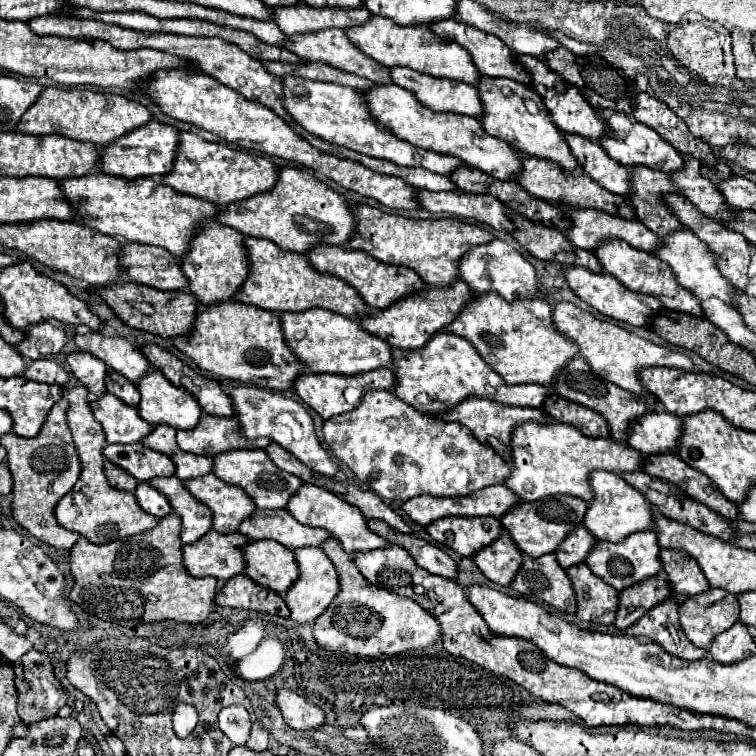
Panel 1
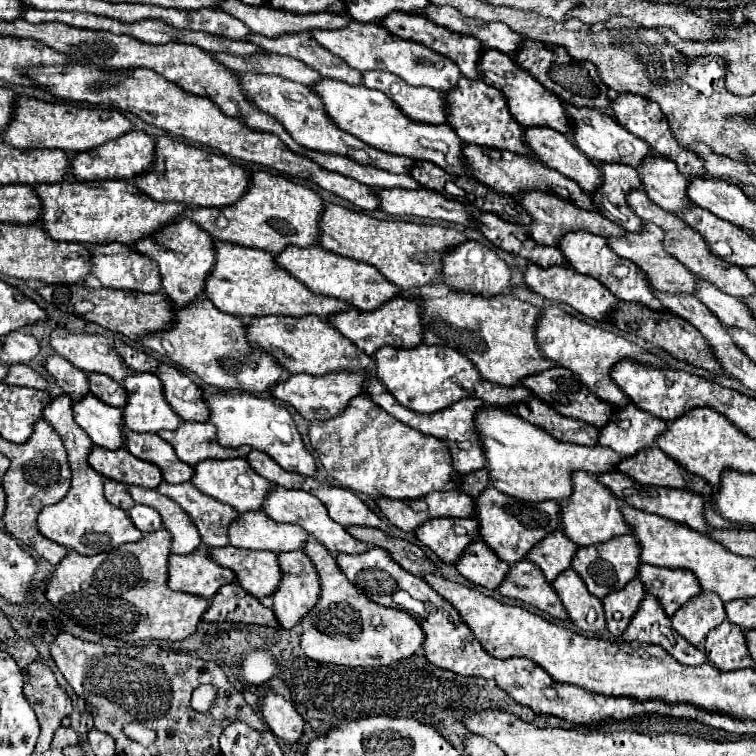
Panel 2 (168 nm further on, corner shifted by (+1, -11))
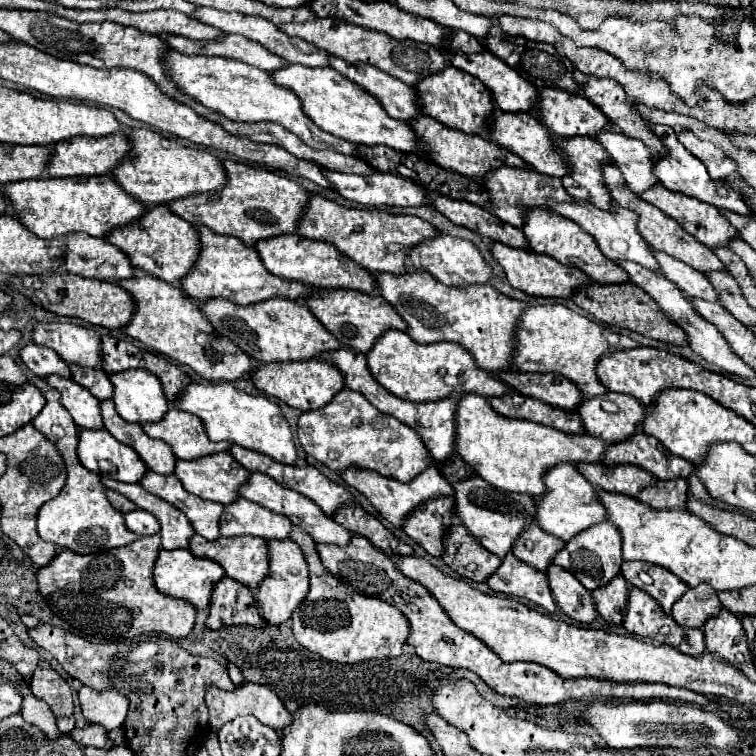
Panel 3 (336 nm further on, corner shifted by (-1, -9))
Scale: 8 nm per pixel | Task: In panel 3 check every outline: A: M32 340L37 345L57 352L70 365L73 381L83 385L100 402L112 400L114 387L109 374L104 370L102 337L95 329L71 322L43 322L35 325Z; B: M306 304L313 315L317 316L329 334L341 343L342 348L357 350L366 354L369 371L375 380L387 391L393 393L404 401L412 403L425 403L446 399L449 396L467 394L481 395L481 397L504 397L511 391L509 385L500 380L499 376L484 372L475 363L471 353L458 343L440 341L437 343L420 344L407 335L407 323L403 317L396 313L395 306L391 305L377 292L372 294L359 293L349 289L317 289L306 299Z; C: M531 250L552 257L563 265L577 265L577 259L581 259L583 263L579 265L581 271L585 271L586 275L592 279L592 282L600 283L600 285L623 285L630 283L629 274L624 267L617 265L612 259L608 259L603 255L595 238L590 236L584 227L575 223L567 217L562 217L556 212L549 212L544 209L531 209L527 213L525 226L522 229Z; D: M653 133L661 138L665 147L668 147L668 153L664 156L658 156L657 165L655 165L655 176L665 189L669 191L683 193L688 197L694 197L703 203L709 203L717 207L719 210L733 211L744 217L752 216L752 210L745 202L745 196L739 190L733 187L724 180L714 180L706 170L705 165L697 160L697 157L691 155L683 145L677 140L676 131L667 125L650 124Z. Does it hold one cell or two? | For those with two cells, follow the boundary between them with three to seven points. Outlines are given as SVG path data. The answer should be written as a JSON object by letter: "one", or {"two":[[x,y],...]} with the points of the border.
{"A":{"two":[[70,366],[78,364],[103,370]]},"B":{"two":[[406,332],[395,329],[388,330],[365,353]]},"C":"one","D":"one"}

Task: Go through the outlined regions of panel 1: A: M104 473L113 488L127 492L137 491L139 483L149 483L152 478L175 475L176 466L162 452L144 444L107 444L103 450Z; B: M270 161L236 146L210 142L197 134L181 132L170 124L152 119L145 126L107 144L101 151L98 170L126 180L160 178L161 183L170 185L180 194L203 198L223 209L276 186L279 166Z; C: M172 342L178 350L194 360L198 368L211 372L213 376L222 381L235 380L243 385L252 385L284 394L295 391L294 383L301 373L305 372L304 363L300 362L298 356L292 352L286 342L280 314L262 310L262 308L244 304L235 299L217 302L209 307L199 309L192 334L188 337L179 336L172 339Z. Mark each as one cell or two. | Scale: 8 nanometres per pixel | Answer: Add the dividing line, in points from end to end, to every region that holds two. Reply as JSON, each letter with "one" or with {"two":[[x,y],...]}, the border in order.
{"A":{"two":[[105,459],[111,460],[119,467],[128,471],[139,482]]},"B":{"two":[[181,132],[179,134],[175,162],[171,170],[160,178]]},"C":"one"}

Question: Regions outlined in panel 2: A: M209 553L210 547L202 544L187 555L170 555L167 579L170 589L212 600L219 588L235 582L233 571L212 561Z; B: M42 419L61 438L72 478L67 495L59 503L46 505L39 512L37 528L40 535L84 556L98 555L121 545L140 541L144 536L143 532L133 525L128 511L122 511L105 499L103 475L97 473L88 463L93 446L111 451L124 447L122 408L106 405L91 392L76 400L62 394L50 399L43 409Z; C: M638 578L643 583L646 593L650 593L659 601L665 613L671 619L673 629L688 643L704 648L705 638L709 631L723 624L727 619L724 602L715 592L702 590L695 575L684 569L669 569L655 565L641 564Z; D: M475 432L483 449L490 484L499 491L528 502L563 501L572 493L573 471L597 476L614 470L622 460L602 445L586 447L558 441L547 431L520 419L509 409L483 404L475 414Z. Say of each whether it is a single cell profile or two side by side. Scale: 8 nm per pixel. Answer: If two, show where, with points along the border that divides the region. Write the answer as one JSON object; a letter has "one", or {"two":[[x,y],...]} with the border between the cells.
{"A":"one","B":{"two":[[72,400],[73,420],[88,436],[93,445]]},"C":{"two":[[702,590],[687,600],[670,618]]},"D":"one"}

